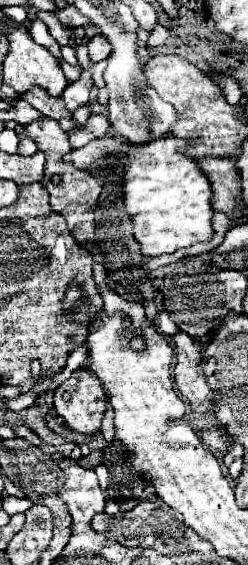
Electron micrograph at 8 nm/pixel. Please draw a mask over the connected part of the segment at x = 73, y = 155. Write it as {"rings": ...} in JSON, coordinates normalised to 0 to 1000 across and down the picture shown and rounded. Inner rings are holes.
{"rings":[[[427,239],[379,246],[323,264],[290,264],[258,274],[266,285],[298,288],[315,299],[387,299],[492,296],[492,345],[532,391],[540,423],[565,430],[581,455],[637,455],[661,448],[702,448],[710,441],[766,437],[806,427],[847,427],[863,416],[855,405],[855,363],[847,363],[847,324],[823,306],[798,299],[782,281],[718,267],[726,257],[750,257],[742,246],[621,246],[565,257],[516,257],[516,246]],[[484,274],[508,281],[484,288]]]}

